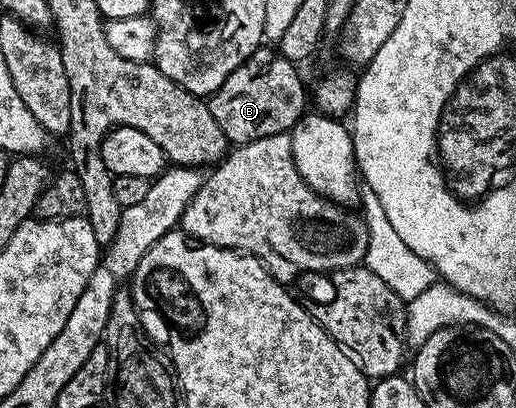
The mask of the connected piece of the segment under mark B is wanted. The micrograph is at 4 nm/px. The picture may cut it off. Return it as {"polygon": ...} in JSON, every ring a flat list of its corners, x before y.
{"polygon":[[261,45,255,50,252,55,244,61,240,67,233,69,233,73,229,73,229,77,225,77,225,83,221,85,219,89,211,94,211,96,206,100,207,108,209,113,213,113,213,121,217,121,217,125,221,125,221,133,225,133,228,144,238,145,241,143,248,143,249,141,255,141,261,137,271,137,273,135,286,135,290,132,291,128,294,127,295,122,302,119,305,114,305,108,303,106,308,106,309,103,309,91,303,88,303,79,299,76,300,68,296,64,292,63,291,60,286,59,280,51,278,51,274,46,267,47,271,45]]}

